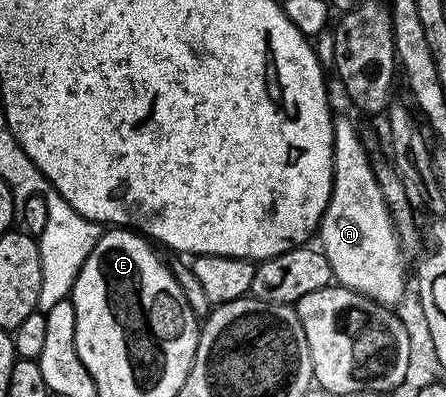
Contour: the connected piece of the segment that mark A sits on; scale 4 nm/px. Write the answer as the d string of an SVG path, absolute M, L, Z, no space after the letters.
M349 116L333 117L333 189L327 210L321 219L319 247L324 252L333 271L333 279L342 288L350 288L377 304L397 306L405 296L405 264L401 261L403 245L393 226L393 217L383 198L381 183L377 180L377 168L369 161L365 140Z

